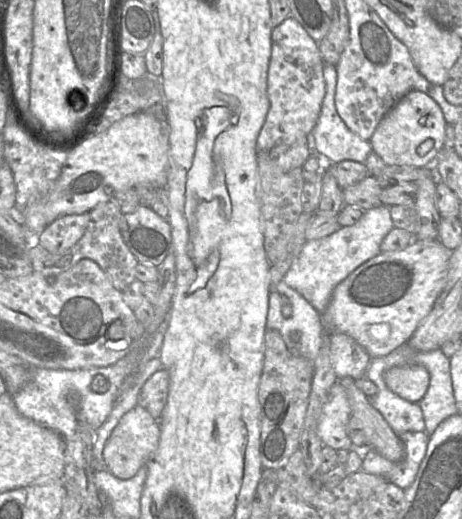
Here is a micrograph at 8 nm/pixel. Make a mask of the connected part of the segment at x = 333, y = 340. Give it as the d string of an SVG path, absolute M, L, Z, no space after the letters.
M340 332L330 333L328 346L338 380L349 377L356 381L365 377L371 356L352 337Z

